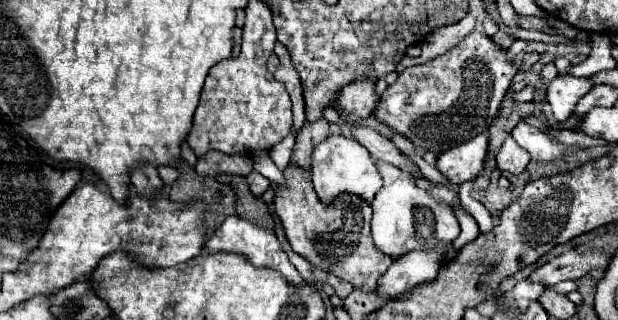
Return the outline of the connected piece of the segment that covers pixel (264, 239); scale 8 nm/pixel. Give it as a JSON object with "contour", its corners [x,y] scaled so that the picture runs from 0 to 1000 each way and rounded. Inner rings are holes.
{"contour":[[[372,675],[359,694],[359,706],[333,750],[324,800],[337,800],[337,794],[346,794],[346,788],[369,788],[369,794],[388,794],[395,800],[411,838],[437,838],[437,844],[447,844],[466,888],[492,888],[489,863],[482,856],[482,844],[469,825],[466,800],[460,794],[460,781],[453,775],[453,756],[450,744],[437,725],[437,719],[427,719],[427,713],[417,713],[411,700],[405,700],[401,688],[392,688],[385,675]]]}

